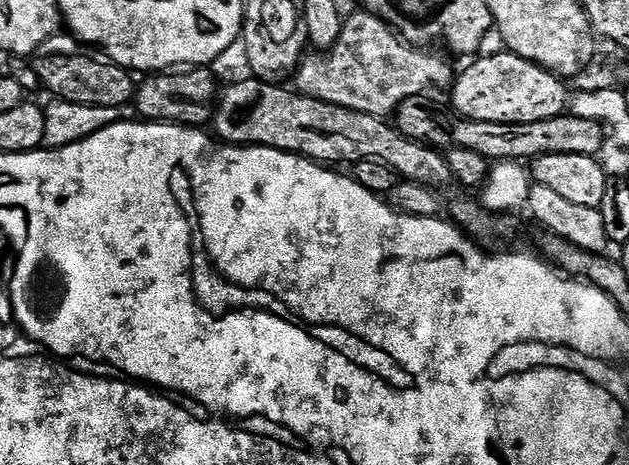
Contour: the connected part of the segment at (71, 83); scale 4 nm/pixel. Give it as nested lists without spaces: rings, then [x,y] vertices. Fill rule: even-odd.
[[[54,54],[51,58],[42,58],[36,62],[38,81],[43,87],[51,90],[55,99],[62,99],[72,104],[90,105],[92,108],[118,108],[129,107],[134,101],[136,93],[136,82],[133,82],[131,71],[115,66],[109,60],[97,62],[94,58],[81,58],[78,54]]]

